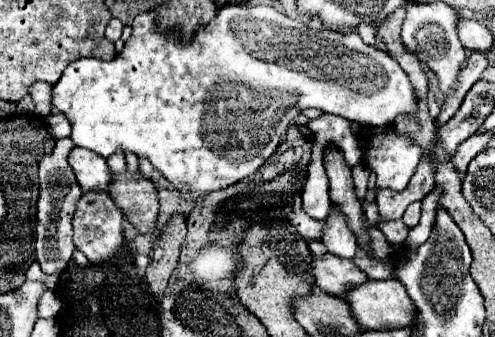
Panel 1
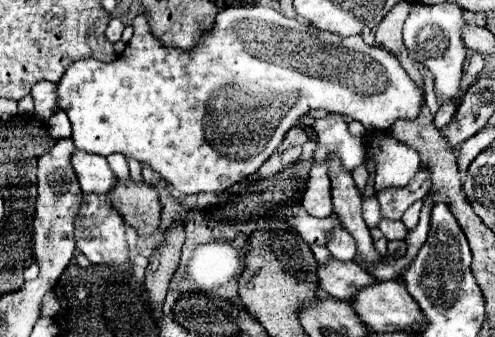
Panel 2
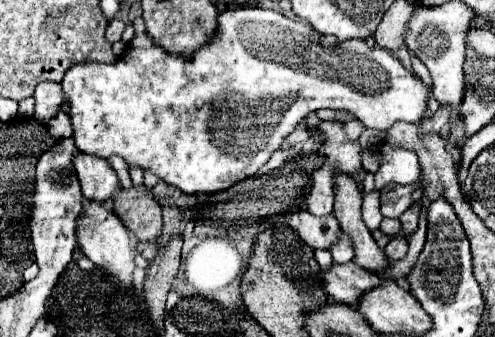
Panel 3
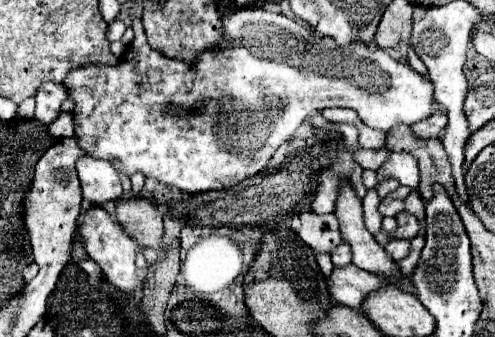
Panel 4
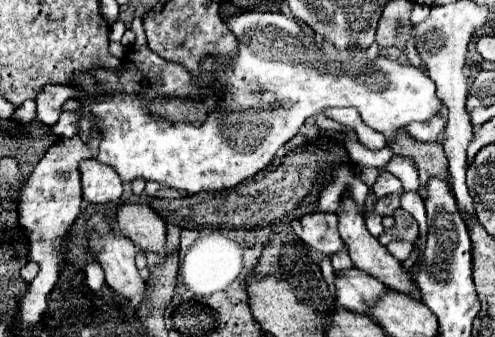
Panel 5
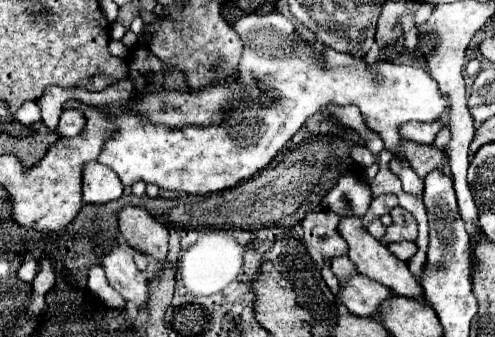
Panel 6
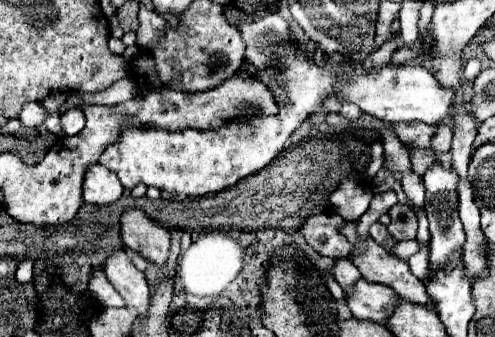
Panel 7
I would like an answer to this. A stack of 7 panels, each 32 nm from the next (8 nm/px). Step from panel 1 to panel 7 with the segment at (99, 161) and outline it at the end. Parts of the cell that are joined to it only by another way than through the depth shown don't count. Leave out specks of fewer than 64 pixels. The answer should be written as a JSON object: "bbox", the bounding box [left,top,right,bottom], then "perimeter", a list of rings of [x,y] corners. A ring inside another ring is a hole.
{"bbox":[84,164,122,206],"perimeter":[[[92,164],[84,176],[84,202],[104,206],[122,196],[122,184],[118,176],[102,164]]]}

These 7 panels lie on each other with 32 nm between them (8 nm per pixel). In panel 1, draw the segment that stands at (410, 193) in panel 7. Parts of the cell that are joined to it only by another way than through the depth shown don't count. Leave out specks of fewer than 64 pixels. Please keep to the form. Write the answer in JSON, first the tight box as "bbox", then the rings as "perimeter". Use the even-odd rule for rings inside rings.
{"bbox":[360,126,422,190],"perimeter":[[[390,126],[388,128],[364,128],[360,132],[360,144],[364,148],[364,164],[372,168],[376,174],[378,189],[404,190],[408,186],[422,158],[422,152],[418,146],[414,146],[410,140],[402,136],[396,136]]]}

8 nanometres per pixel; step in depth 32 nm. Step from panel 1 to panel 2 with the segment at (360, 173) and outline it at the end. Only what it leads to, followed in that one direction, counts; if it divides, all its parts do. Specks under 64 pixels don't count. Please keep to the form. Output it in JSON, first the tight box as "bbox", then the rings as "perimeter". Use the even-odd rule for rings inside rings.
{"bbox":[352,164,369,194],"perimeter":[[[362,164],[352,171],[352,177],[354,178],[357,188],[360,190],[361,194],[364,194],[365,186],[369,178],[369,172],[365,165]]]}

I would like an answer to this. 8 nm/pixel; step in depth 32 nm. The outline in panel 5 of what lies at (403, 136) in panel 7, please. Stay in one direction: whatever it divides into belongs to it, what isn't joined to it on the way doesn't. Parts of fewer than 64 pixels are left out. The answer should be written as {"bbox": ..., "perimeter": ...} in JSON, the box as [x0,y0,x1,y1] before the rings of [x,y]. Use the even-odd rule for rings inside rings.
{"bbox":[404,116,446,142],"perimeter":[[[436,116],[428,122],[412,122],[412,124],[404,126],[404,132],[408,132],[414,140],[434,142],[444,128],[446,128],[446,120],[442,116]]]}

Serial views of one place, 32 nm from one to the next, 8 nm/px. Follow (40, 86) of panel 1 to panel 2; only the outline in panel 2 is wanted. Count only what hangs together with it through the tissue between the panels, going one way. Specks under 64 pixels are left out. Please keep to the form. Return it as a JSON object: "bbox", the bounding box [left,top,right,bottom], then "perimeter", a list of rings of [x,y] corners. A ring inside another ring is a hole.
{"bbox":[32,82,56,120],"perimeter":[[[38,82],[32,88],[32,98],[36,104],[36,116],[40,120],[50,120],[50,116],[56,112],[56,84],[52,82]]]}

